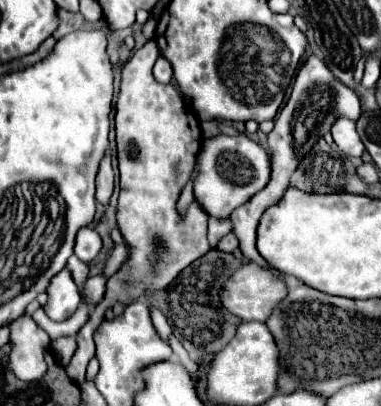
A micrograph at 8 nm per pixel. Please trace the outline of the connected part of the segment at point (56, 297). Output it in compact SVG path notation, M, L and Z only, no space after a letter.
M69 269L59 271L59 275L51 279L47 295L49 295L49 301L43 309L45 309L47 317L53 319L53 321L69 319L81 303L79 287L73 283L73 277L71 277Z

